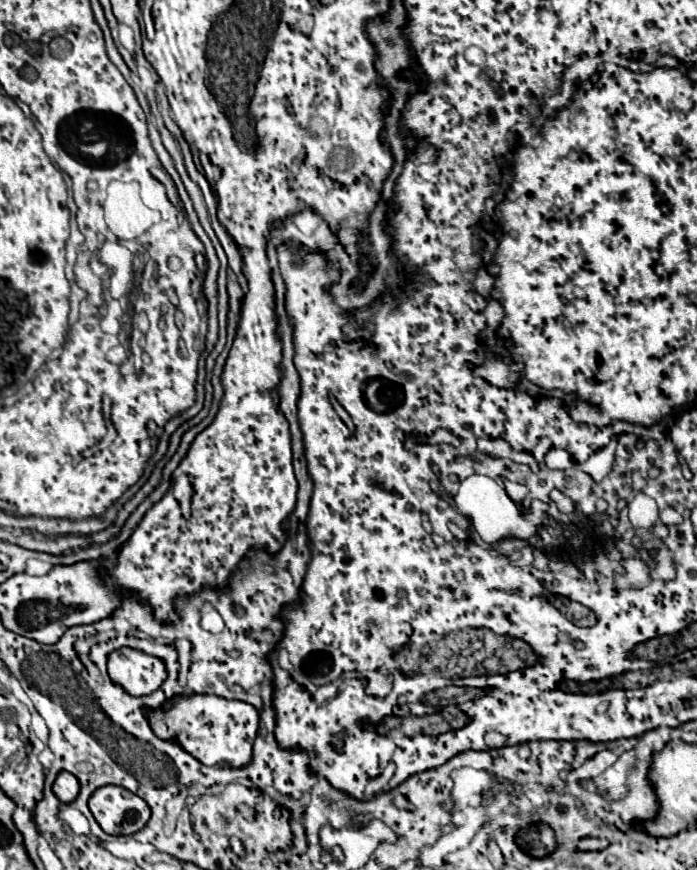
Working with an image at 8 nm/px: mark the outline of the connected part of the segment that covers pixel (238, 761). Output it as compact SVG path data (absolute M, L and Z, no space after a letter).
M174 695L162 707L148 711L146 719L150 719L150 727L160 739L176 741L186 753L194 755L194 759L204 765L224 761L230 767L244 767L252 759L252 743L260 717L252 705L242 701L218 695Z

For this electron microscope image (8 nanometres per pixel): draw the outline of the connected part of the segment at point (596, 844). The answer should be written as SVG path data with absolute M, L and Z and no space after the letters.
M586 837L586 839L580 839L580 841L576 843L576 847L578 847L580 851L602 851L602 849L606 849L608 845L610 845L610 841L598 839L598 837Z

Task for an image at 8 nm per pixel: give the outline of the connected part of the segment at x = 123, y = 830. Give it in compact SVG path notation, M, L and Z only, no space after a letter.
M98 787L88 799L88 807L108 835L134 835L150 819L150 807L124 787Z

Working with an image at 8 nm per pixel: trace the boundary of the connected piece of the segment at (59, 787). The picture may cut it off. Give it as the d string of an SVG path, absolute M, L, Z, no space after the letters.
M60 771L54 785L52 785L52 791L62 803L70 803L76 799L80 785L78 785L78 779L74 775L70 775L68 771Z

